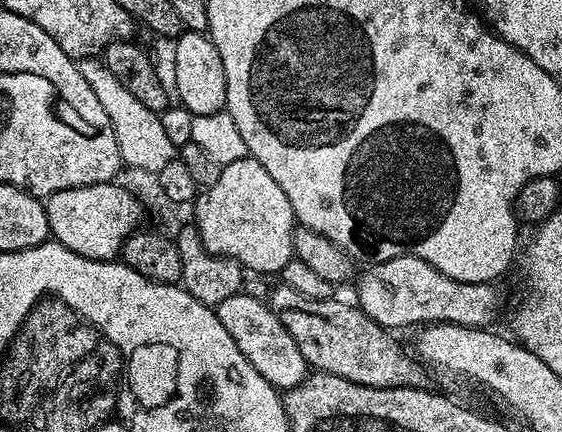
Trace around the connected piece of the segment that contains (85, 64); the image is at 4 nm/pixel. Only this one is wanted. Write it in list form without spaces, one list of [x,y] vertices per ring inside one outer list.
[[[95,56],[84,57],[78,61],[78,65],[81,76],[96,94],[102,108],[109,114],[110,124],[118,140],[119,154],[124,161],[132,160],[141,168],[152,166],[151,169],[158,172],[161,166],[165,166],[176,157],[177,149],[166,137],[158,113],[149,110],[147,106],[137,101],[137,98],[134,98],[133,94],[129,93],[129,90],[126,90],[125,86],[122,86],[121,82],[114,77],[113,72],[104,66],[102,59]]]

